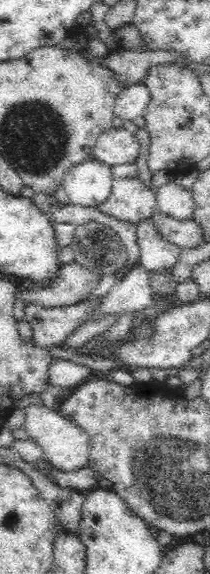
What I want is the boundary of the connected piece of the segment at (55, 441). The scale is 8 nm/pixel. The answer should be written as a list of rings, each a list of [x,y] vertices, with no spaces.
[[[29,405],[26,407],[26,418],[21,425],[34,441],[44,451],[47,461],[60,471],[74,471],[87,466],[89,457],[89,437],[76,424],[66,420],[52,409],[51,405]]]

